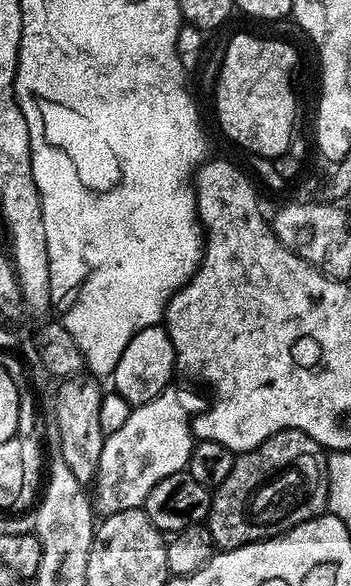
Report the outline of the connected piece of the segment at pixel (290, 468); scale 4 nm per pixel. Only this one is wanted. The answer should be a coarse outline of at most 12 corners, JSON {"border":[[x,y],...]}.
{"border":[[284,428],[212,492],[217,549],[280,536],[327,506],[328,458]]}

